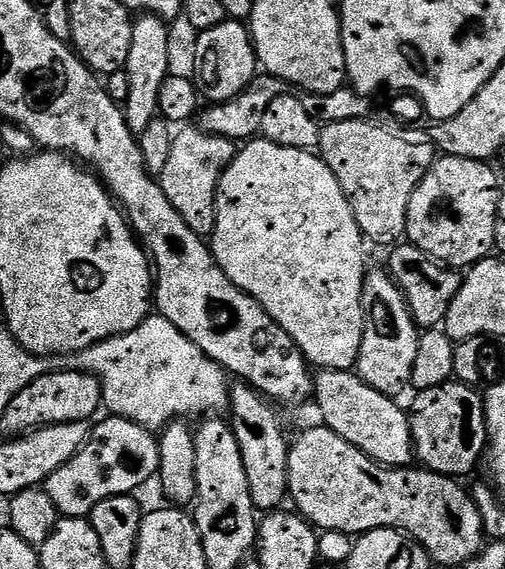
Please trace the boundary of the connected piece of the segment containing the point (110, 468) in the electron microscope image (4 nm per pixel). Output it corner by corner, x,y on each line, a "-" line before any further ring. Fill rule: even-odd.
119,415
106,417
103,423
95,422
88,442
52,477
48,477
44,489
56,505
59,516
81,519
89,516
92,508
113,495
134,495
137,487
153,480
160,465
160,449
155,432
142,427
131,419

